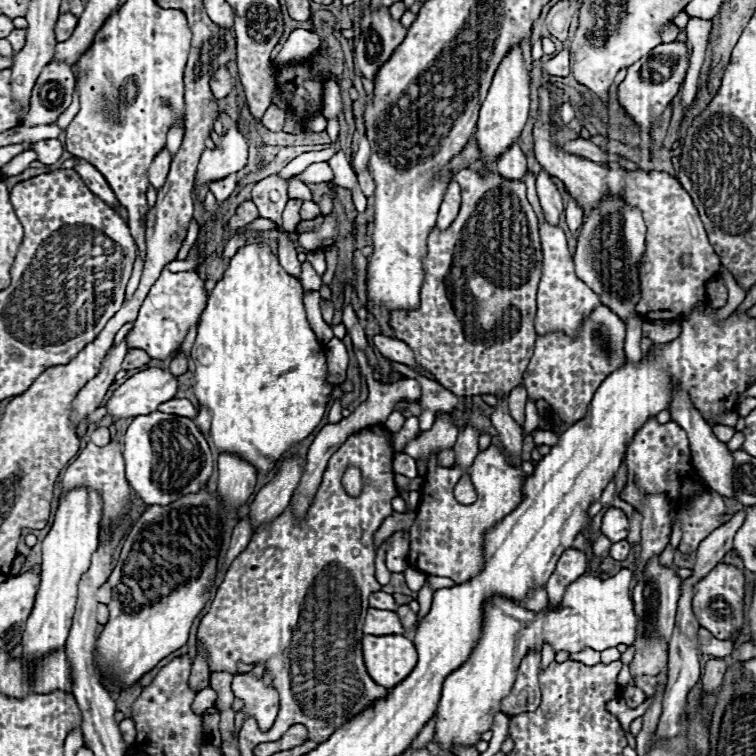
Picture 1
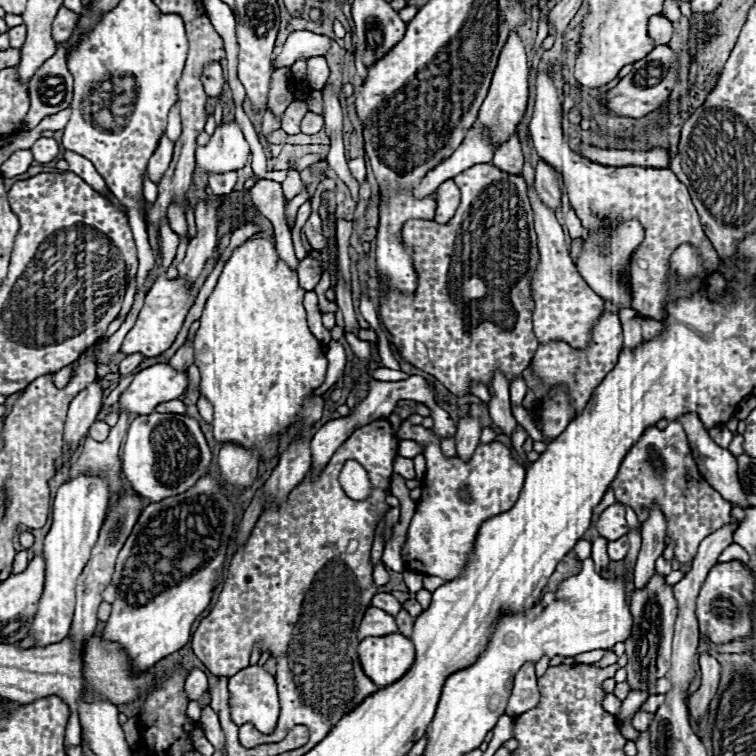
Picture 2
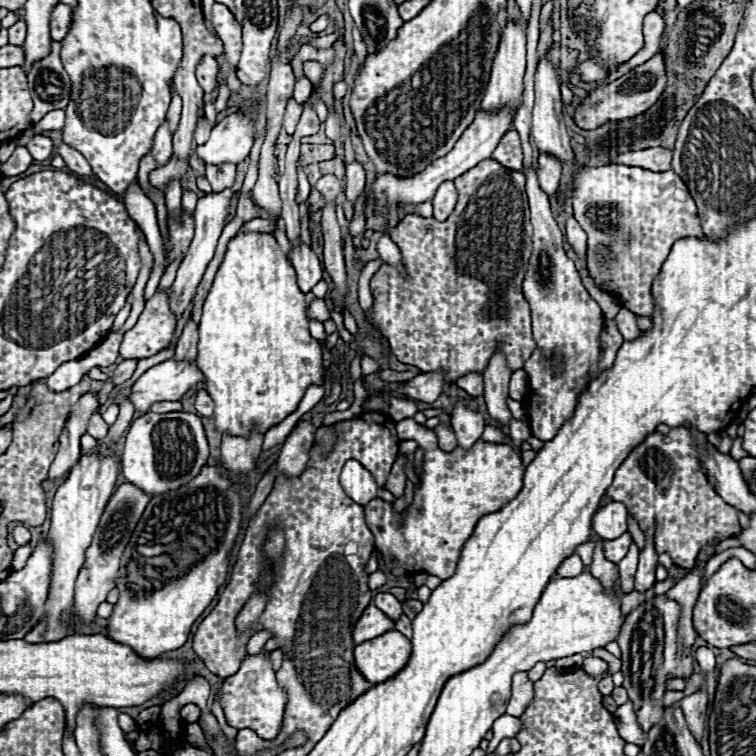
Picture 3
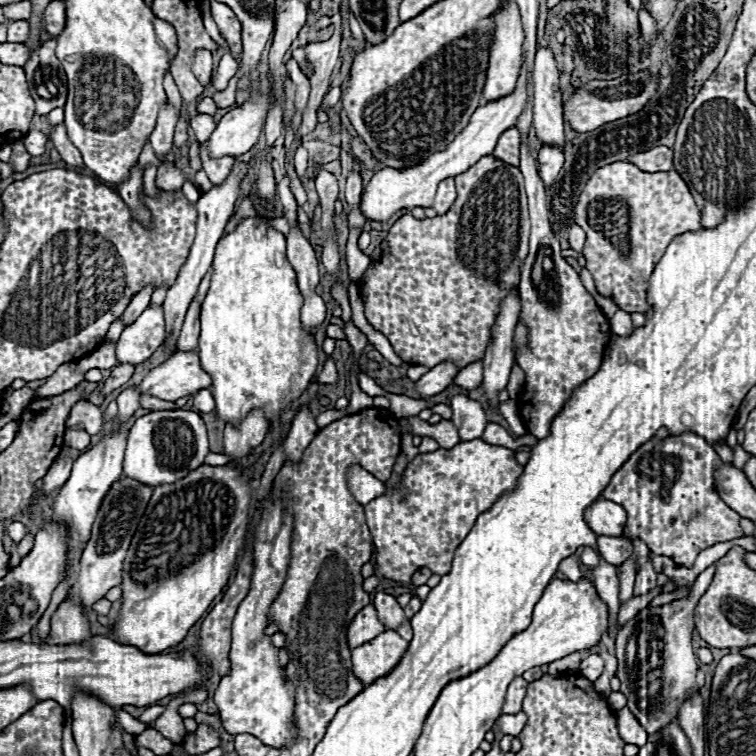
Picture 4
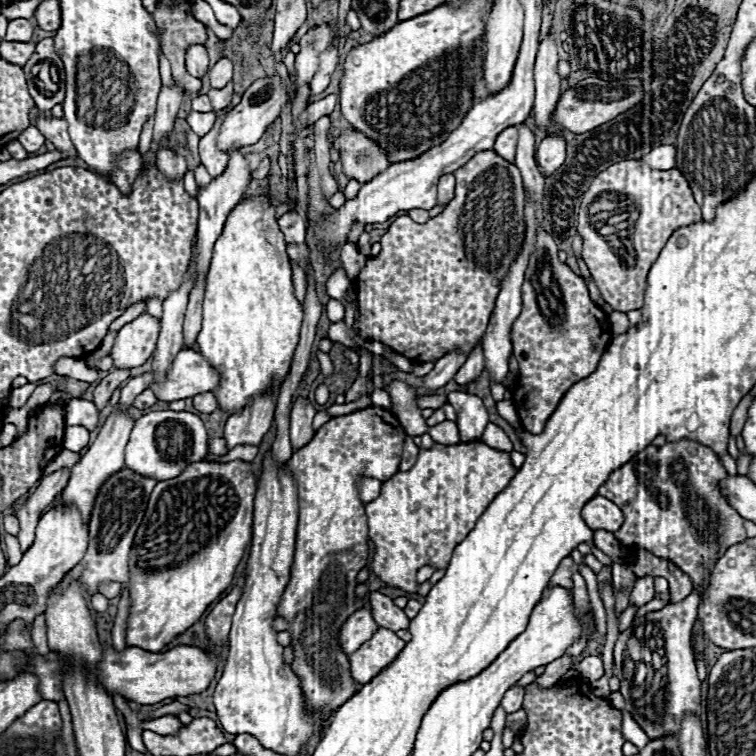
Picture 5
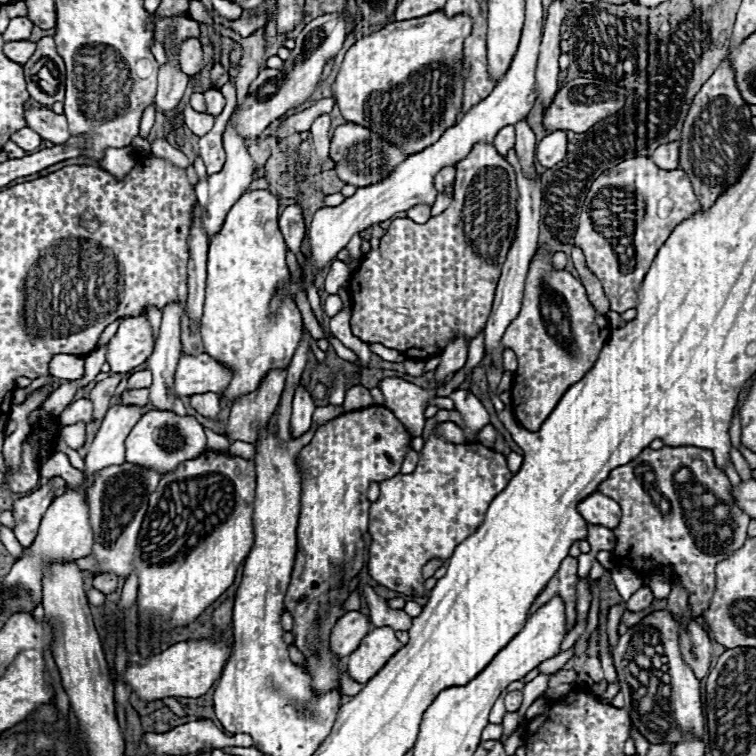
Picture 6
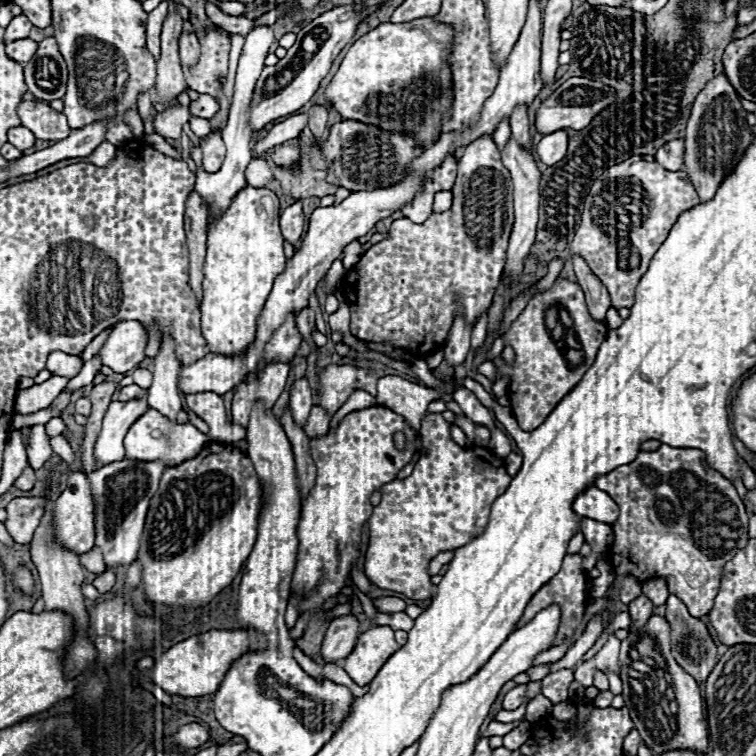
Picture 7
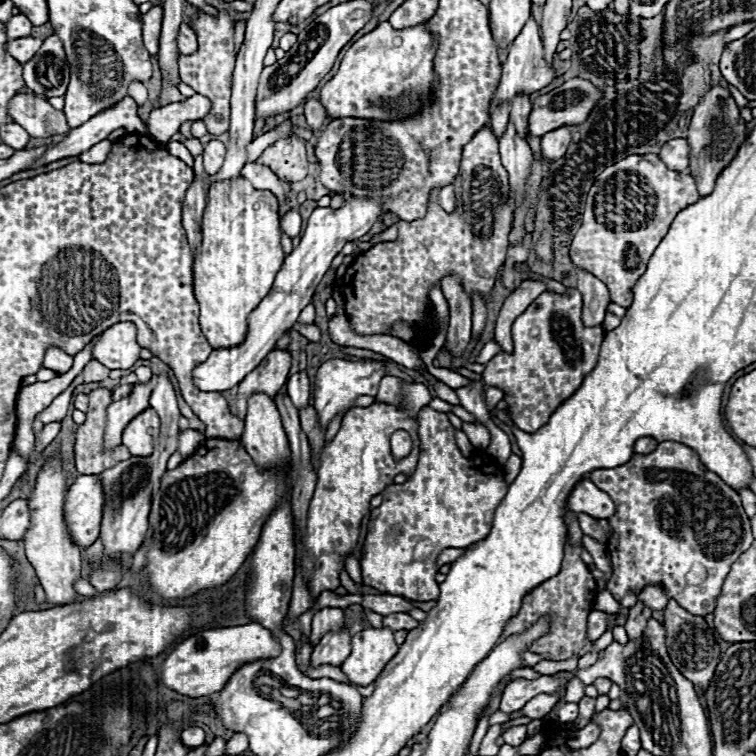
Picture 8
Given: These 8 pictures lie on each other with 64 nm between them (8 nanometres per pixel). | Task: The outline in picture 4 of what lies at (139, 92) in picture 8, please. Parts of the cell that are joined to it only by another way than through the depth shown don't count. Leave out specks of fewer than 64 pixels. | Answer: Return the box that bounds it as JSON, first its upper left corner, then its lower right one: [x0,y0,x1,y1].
[138,139,162,172]

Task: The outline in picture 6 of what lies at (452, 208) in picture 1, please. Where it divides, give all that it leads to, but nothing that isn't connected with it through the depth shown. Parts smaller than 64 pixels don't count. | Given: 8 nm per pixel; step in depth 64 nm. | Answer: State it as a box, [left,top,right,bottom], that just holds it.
[434,168,454,194]

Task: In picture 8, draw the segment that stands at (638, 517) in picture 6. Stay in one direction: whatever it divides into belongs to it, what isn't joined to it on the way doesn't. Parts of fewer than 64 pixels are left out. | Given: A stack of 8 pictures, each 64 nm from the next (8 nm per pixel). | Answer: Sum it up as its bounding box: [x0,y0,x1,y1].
[590,442,754,614]

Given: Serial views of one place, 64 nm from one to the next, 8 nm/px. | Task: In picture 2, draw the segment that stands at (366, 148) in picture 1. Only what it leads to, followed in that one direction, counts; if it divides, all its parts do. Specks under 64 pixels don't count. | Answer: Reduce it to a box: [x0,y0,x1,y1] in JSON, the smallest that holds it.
[348,152,366,180]

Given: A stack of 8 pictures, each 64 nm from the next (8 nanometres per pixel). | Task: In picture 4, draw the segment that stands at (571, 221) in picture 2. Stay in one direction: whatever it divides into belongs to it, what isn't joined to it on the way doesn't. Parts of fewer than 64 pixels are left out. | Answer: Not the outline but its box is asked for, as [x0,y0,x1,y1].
[568,224,586,254]

